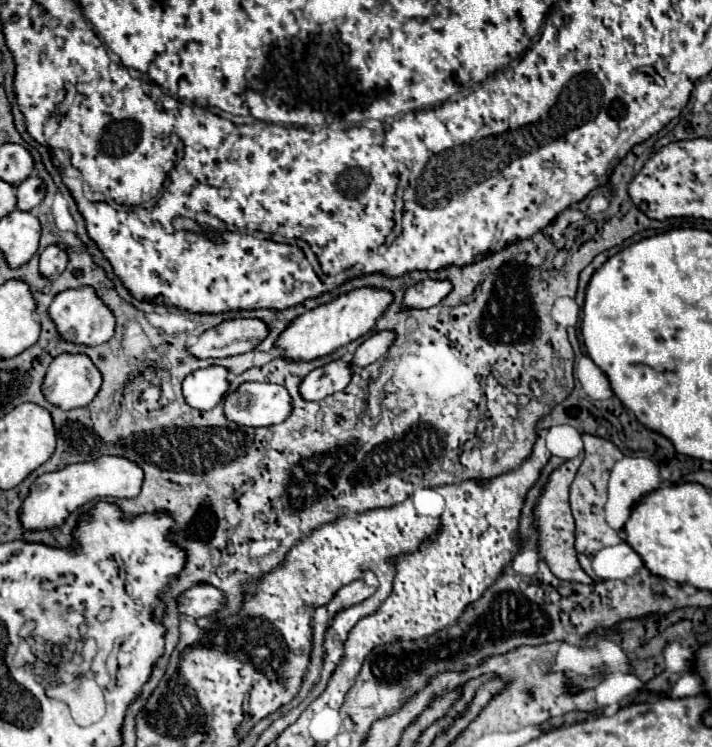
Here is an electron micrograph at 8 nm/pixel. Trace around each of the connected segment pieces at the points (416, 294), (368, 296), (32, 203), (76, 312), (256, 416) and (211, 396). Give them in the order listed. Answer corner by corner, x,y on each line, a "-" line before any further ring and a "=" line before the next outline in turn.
424,279
404,293
404,305
408,309
426,309
440,303
452,291
452,283
448,279
=
376,287
352,289
336,297
334,301
318,305
316,309
310,309
304,315
296,317
292,325
280,335
276,345
286,351
284,357
290,361
310,361
310,359
328,355
338,347
344,347
350,341
366,335
376,325
378,317
384,315
386,309
392,305
392,299
394,295
386,289
376,289
=
36,175
24,179
24,183
18,183
18,185
16,185
18,209
32,211
36,205
42,203
44,195
46,195
46,185
44,185
42,179
36,177
=
78,287
78,289
68,289
56,295
56,299
50,305
50,315
60,331
60,335
72,343
82,343
82,345
100,345
108,341
114,335
116,327
116,317
108,309
108,305
98,297
94,287
=
242,383
224,401
230,421
246,427
282,423
292,413
292,397
278,383
=
210,365
206,369
192,371
182,383
182,393
186,403
200,411
212,409
222,401
222,397
228,391
230,385
228,375
230,369
222,365

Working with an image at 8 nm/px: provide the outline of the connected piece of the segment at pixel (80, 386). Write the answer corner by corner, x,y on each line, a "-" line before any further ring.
84,353
58,355
44,377
44,397
62,409
88,405
102,385
102,373

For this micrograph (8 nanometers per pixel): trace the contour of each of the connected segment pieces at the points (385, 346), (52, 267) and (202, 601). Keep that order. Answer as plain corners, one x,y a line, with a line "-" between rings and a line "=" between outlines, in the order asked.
376,331
372,333
354,353
354,359
352,359
352,365
370,365
374,363
376,359
380,359
394,343
396,339
396,333
394,331
=
48,245
40,253
40,273
42,275
52,275
52,273
62,273
68,265
68,251
60,245
=
196,585
180,595
180,613
190,615
194,619
198,617
210,617
218,613
224,607
224,593
212,585

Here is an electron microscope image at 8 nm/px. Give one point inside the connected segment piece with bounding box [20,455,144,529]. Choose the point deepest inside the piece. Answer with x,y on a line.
54,496

